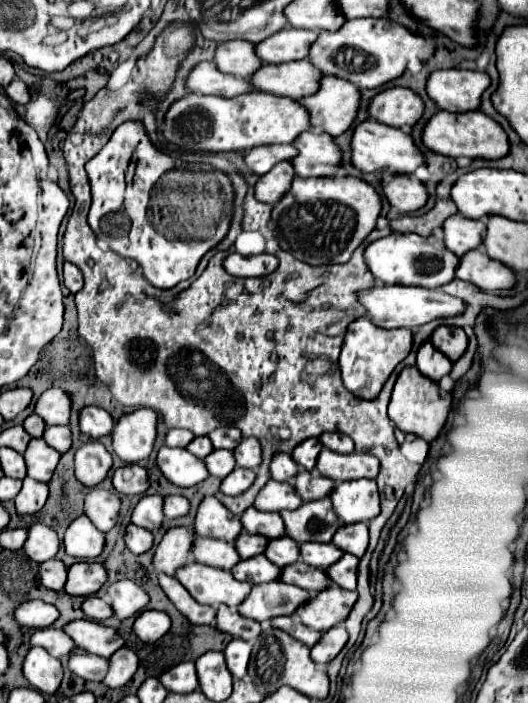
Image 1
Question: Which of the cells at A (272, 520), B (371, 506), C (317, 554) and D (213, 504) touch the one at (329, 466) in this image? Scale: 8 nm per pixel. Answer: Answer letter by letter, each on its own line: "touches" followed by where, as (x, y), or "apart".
A: apart
B: touches (356, 478)
C: apart
D: apart

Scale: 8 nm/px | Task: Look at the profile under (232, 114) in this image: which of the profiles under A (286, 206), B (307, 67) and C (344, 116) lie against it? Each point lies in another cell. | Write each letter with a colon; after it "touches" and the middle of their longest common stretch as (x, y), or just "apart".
A: apart
B: touches (277, 94)
C: touches (309, 113)

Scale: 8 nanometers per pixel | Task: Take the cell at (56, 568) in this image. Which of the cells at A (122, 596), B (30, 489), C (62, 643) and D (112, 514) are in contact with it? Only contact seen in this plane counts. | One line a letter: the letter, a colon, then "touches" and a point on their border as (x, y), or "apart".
A: apart
B: apart
C: apart
D: apart

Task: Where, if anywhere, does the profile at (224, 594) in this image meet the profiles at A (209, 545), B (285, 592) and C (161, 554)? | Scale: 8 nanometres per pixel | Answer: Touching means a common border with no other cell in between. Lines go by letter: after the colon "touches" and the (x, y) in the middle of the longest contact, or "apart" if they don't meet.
A: touches (210, 566)
B: touches (245, 598)
C: touches (180, 568)

